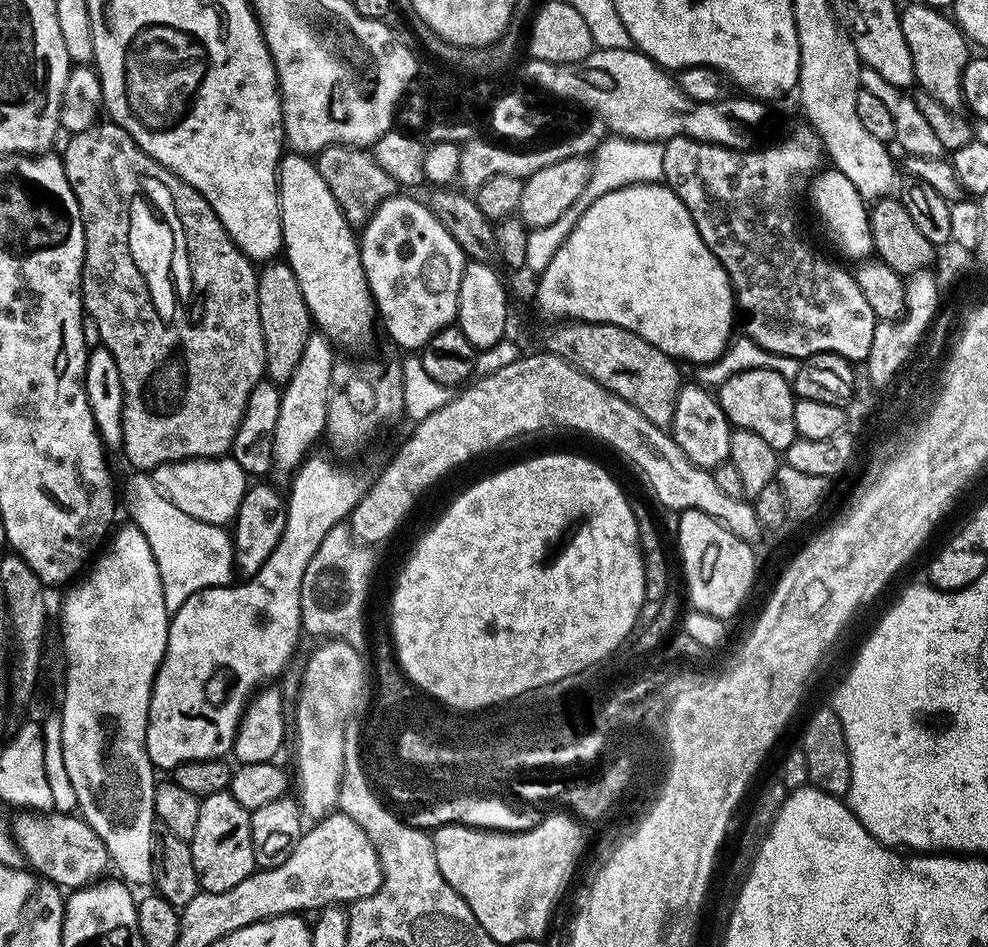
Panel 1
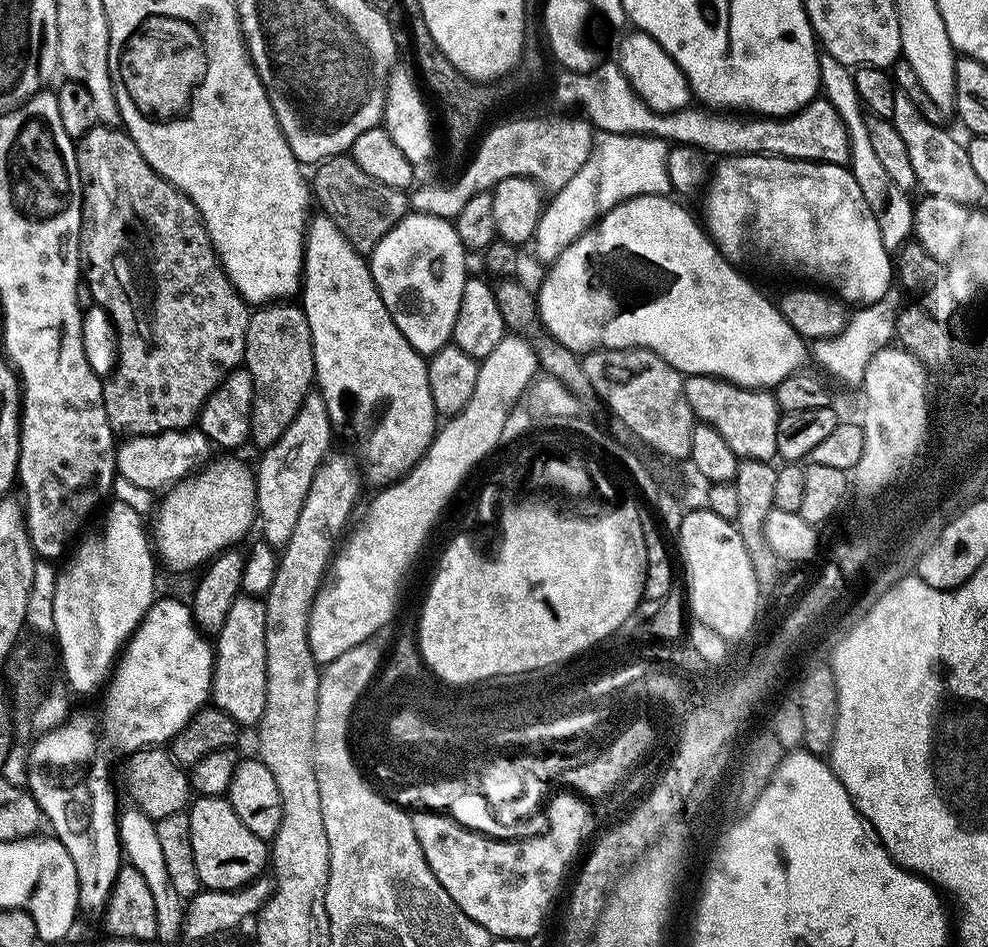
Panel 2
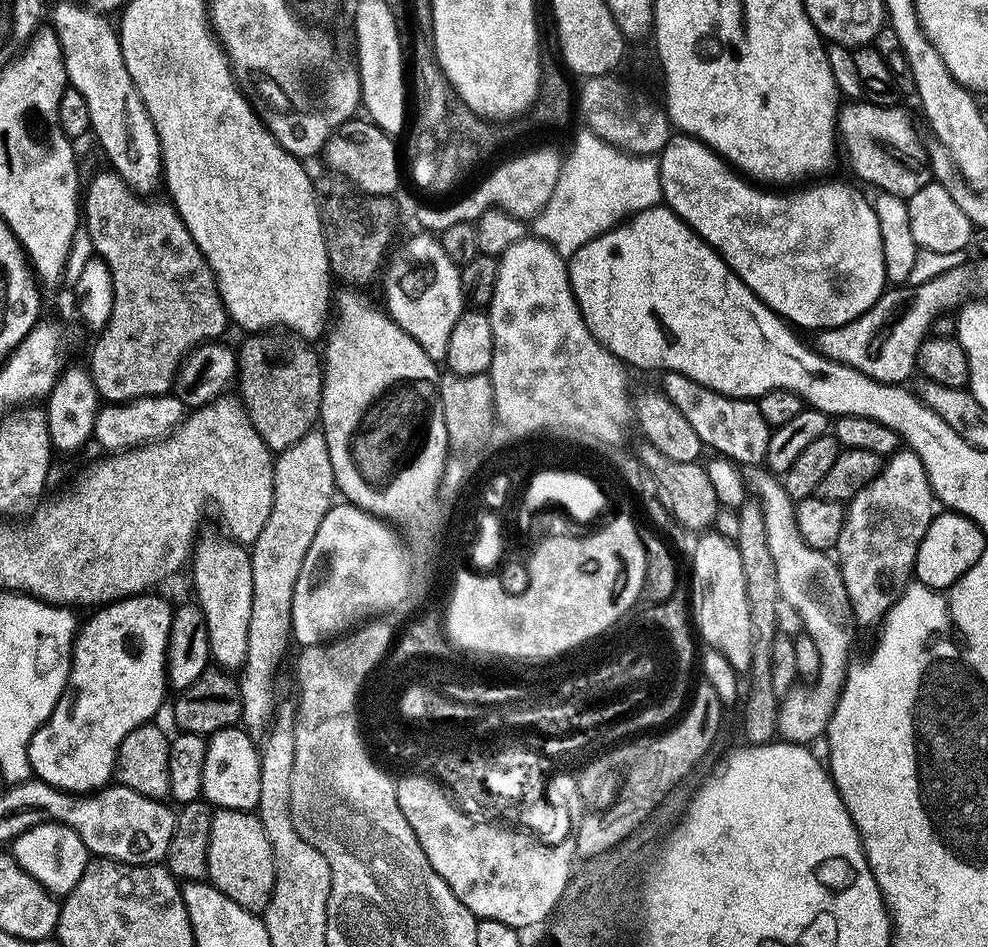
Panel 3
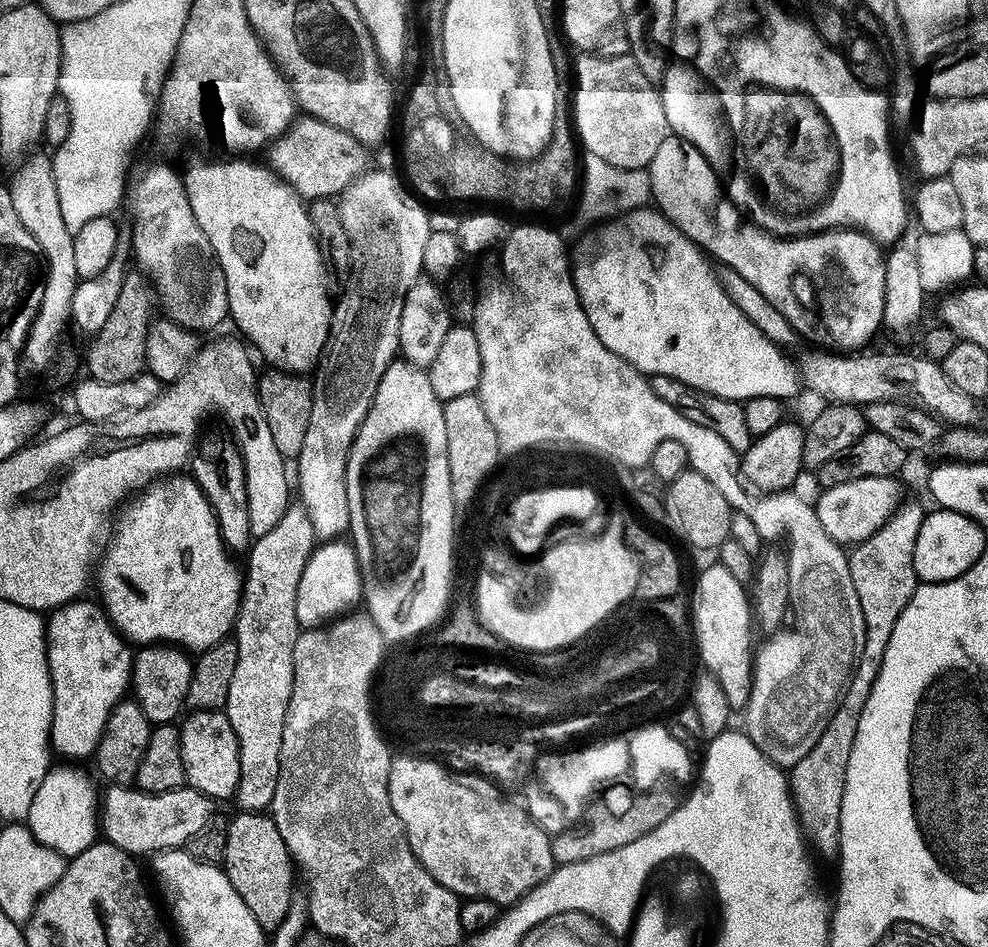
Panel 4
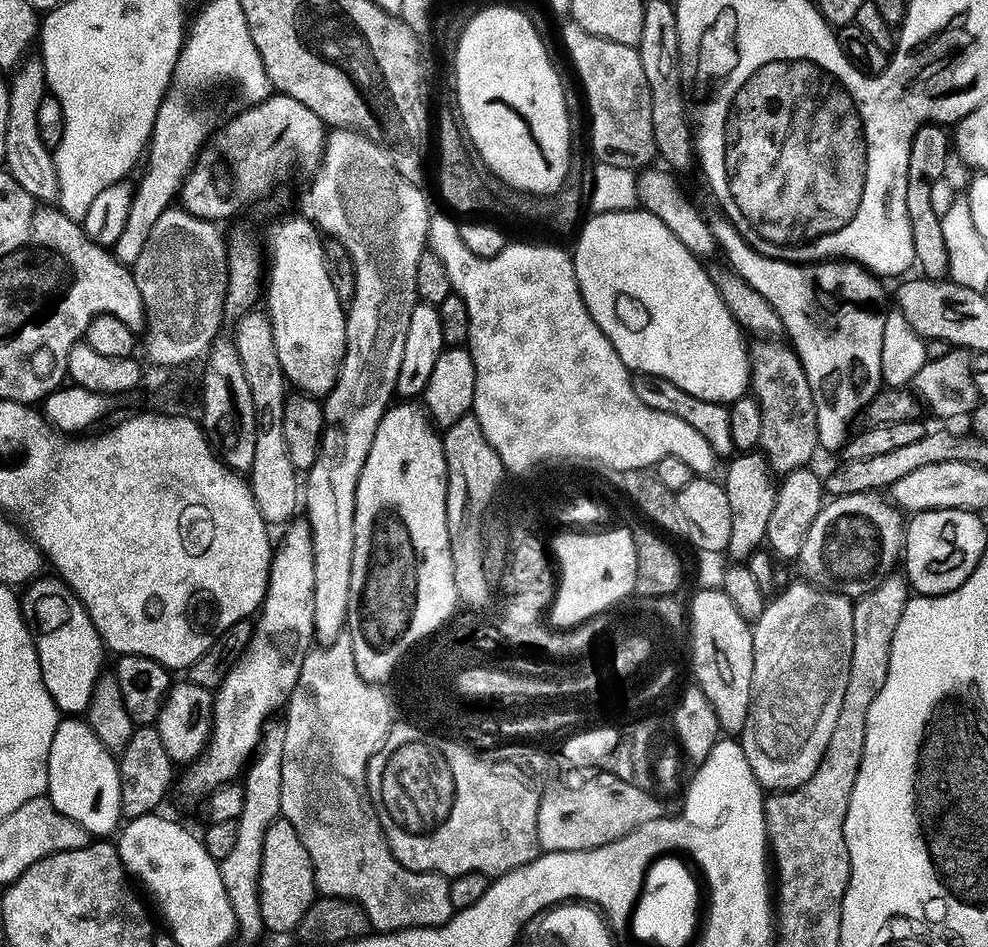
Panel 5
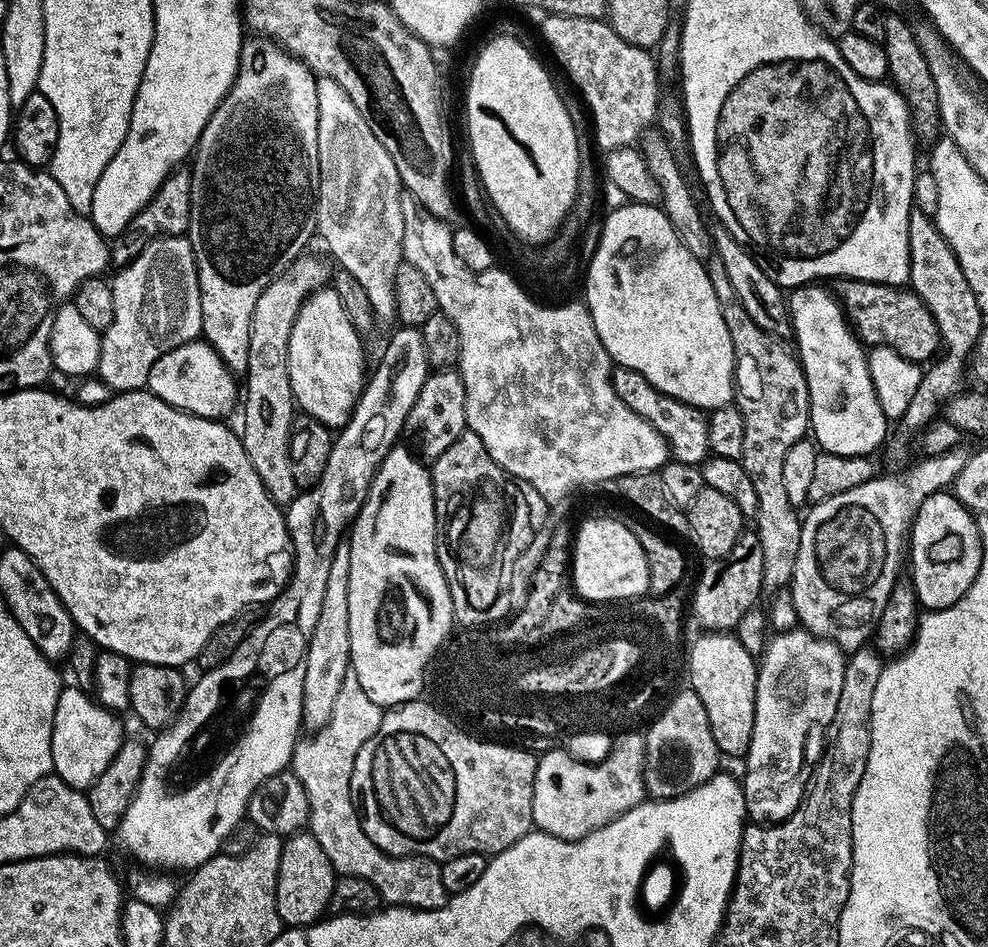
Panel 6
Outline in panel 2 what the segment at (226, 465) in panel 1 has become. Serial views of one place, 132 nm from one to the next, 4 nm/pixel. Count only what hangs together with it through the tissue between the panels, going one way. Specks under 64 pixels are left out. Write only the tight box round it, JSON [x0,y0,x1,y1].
[116,430,214,490]

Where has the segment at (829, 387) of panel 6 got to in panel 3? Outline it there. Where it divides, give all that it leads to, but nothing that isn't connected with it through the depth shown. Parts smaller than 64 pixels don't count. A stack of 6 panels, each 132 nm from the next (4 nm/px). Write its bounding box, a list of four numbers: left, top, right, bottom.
[658,134,888,330]

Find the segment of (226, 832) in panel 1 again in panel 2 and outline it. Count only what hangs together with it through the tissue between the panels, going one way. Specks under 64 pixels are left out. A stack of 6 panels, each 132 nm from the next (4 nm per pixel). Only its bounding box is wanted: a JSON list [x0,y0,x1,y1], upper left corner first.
[187,796,270,892]

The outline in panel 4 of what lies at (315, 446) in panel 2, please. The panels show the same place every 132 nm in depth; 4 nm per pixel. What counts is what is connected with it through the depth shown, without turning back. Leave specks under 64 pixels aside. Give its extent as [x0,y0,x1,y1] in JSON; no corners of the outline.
[223,503,318,812]

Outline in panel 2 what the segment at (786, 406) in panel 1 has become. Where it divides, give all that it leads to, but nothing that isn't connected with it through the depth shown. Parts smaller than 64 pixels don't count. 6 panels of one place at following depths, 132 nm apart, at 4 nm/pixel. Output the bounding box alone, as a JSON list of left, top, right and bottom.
[684,376,782,460]

